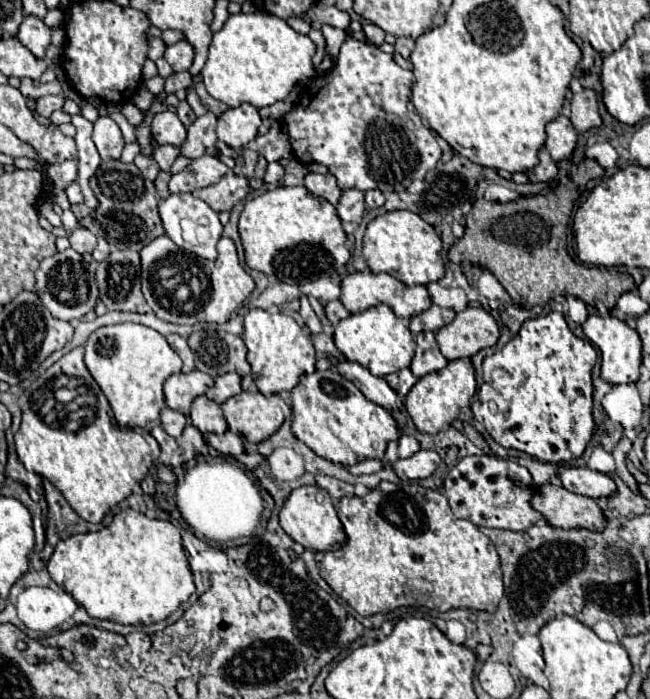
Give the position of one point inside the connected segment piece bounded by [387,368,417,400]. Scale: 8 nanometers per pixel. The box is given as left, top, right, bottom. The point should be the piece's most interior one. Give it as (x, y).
(402, 381)

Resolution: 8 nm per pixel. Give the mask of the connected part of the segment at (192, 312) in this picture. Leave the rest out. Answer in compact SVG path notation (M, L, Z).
M167 236L155 238L141 250L141 286L153 312L161 320L175 324L223 324L255 290L253 278L239 264L237 248L231 238L219 240L219 258L215 262L177 248Z

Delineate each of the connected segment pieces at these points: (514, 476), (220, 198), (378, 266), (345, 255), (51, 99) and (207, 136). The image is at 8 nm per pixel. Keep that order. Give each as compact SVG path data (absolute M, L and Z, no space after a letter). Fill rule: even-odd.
M489 454L465 456L447 474L443 486L455 518L465 518L477 526L525 532L543 518L543 514L539 514L531 506L531 496L533 496L531 472L513 460Z
M229 172L217 184L193 190L193 196L205 200L215 212L231 210L239 200L243 200L251 192L247 182L249 182L247 178Z
M409 210L385 212L373 218L363 236L363 254L371 272L387 272L407 286L427 286L445 274L441 260L441 238L435 234L433 226Z
M279 186L247 200L239 218L239 234L247 266L287 284L305 284L319 276L331 276L351 258L333 204L309 194L305 186Z
M49 94L49 96L43 96L43 98L37 100L37 112L49 118L55 110L61 110L63 104L65 104L65 98L63 98L63 96L53 96L53 94Z
M209 110L207 114L199 116L187 130L187 140L181 146L181 154L187 158L199 158L205 154L205 148L215 146L217 142L217 116Z

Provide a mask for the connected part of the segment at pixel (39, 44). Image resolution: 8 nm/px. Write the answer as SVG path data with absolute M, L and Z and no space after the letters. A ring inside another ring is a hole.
M29 14L29 16L25 16L23 22L21 22L19 32L17 32L17 38L19 38L37 58L43 58L47 46L51 44L51 28L49 28L41 18L35 18L33 14Z

